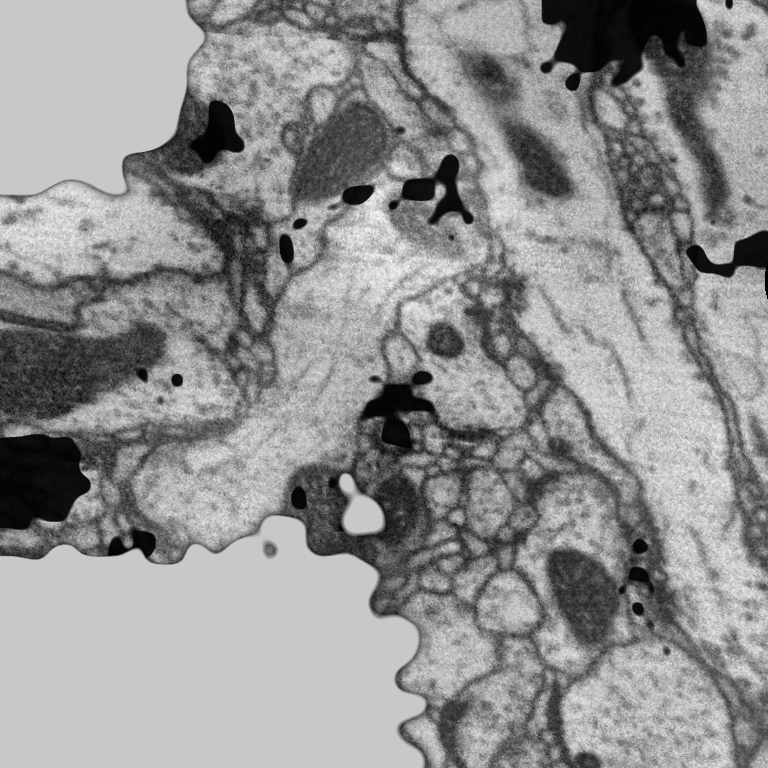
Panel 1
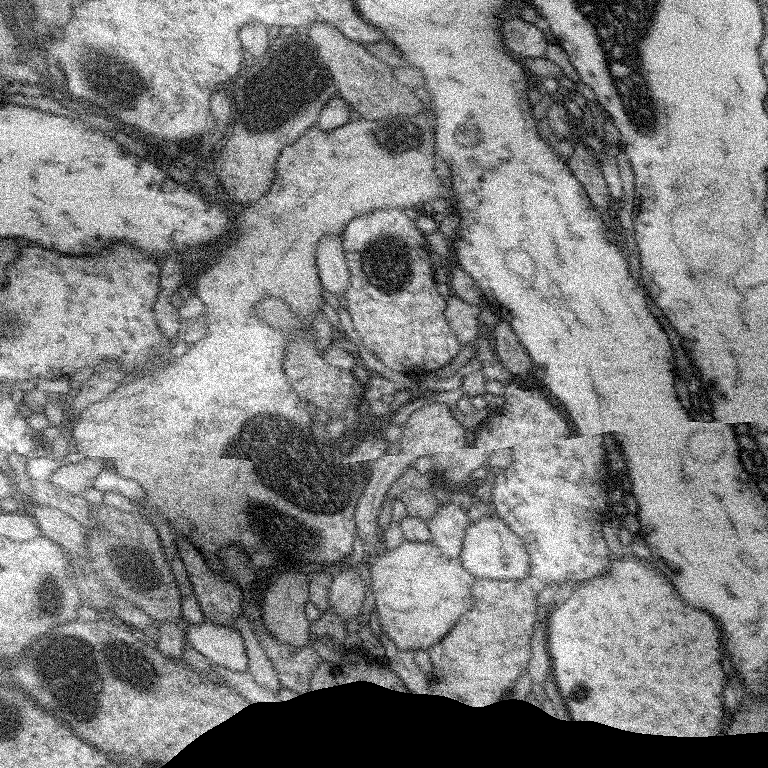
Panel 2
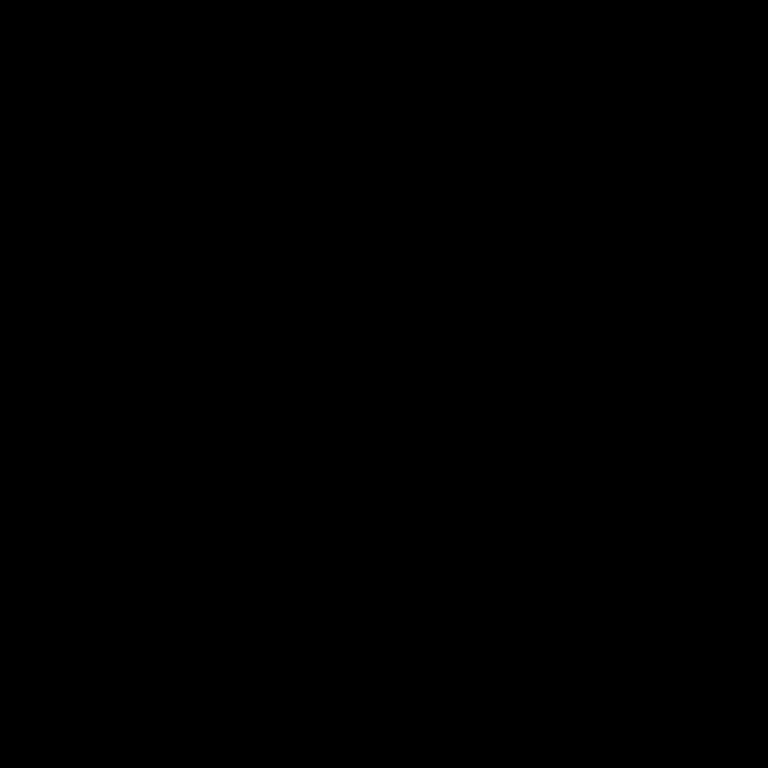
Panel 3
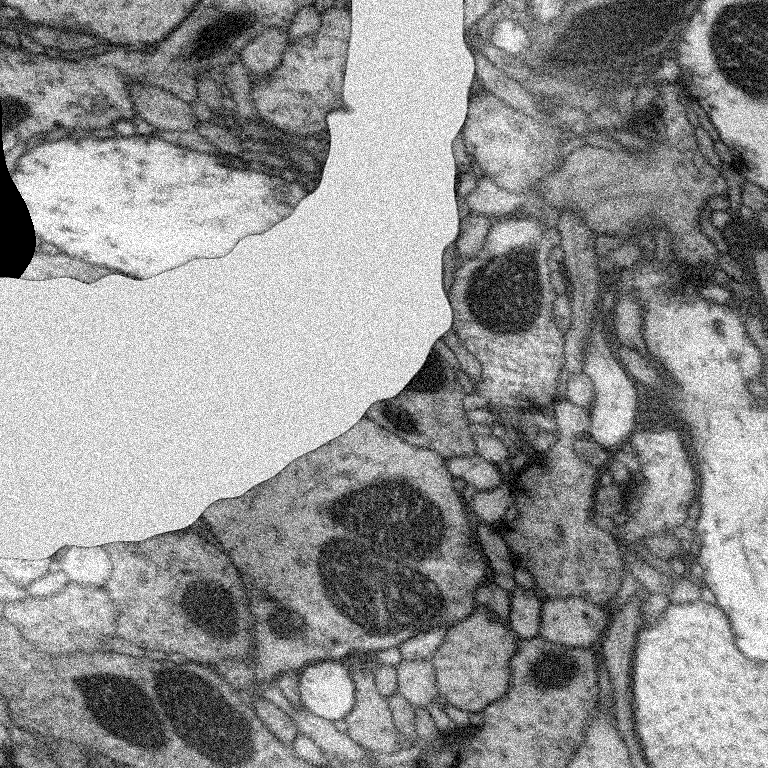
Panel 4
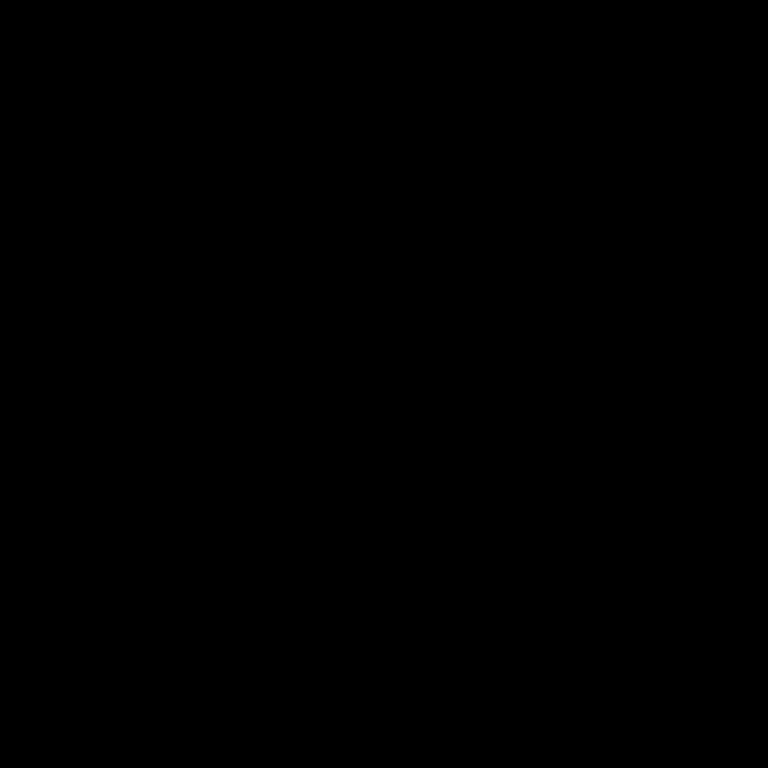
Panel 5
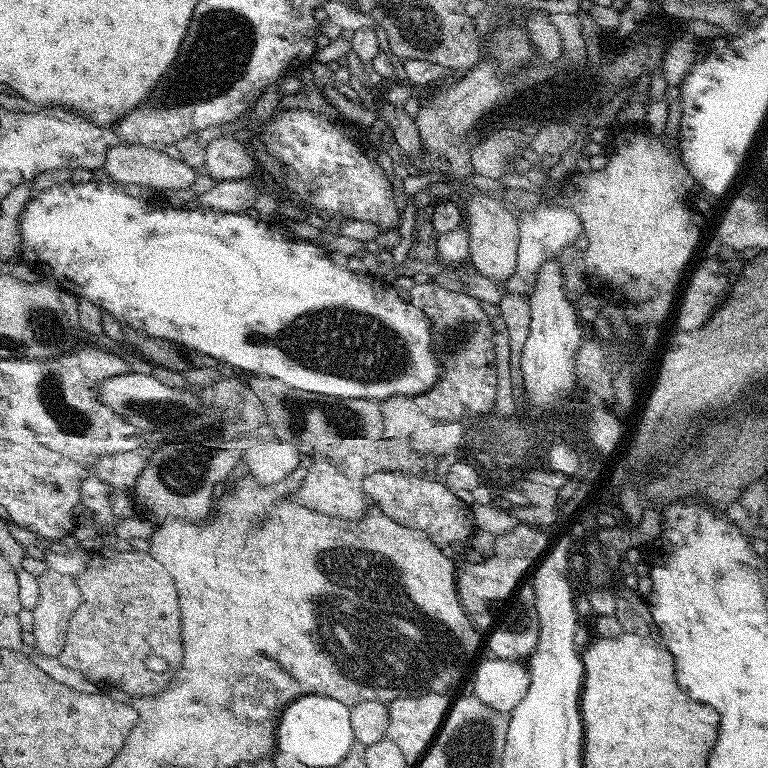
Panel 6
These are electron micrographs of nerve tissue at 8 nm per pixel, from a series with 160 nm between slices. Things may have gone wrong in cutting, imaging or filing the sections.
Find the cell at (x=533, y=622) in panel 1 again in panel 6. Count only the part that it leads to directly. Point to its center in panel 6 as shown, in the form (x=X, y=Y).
(x=501, y=683)

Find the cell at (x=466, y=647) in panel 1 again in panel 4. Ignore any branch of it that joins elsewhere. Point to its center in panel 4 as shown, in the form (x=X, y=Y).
(x=473, y=666)

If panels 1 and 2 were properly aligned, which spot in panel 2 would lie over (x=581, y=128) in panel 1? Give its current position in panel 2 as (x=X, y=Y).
(x=512, y=64)

